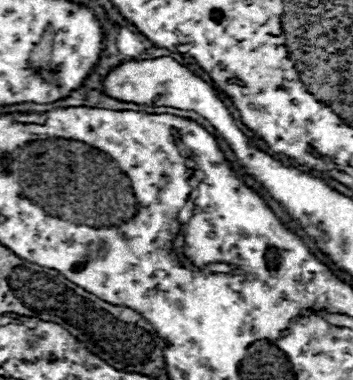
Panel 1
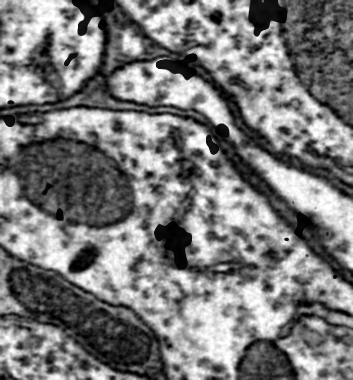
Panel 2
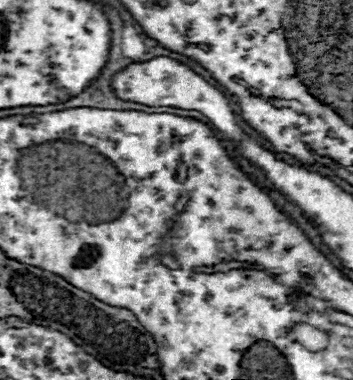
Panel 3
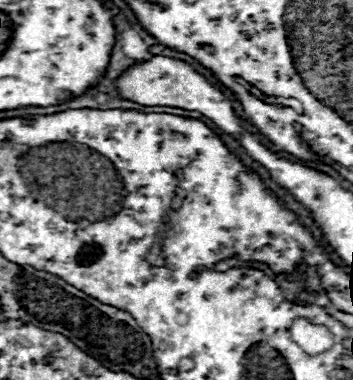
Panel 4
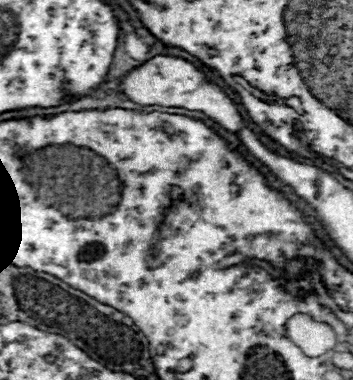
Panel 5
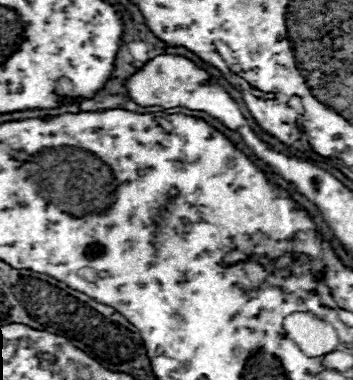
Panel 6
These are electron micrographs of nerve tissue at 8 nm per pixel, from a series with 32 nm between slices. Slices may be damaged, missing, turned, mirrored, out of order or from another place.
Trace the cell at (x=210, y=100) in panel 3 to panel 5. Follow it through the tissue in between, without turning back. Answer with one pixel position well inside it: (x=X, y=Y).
(x=165, y=81)

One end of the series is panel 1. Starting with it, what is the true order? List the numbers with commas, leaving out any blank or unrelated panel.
1, 2, 3, 4, 5, 6

